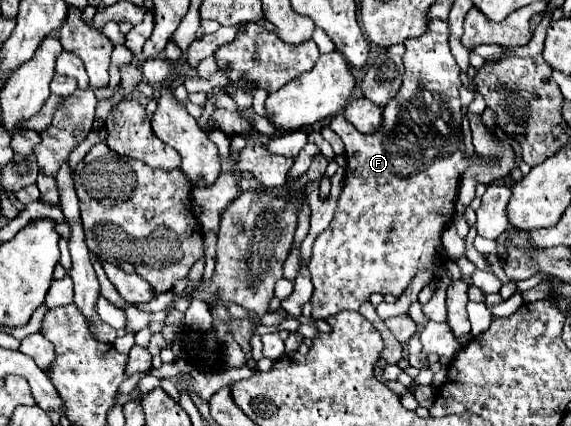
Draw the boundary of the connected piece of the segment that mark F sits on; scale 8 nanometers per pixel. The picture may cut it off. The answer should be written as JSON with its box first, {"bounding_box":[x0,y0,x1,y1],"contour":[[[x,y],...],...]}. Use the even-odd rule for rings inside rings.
{"bounding_box":[309,21,475,319],"contour":[[[429,21],[429,29],[421,37],[405,41],[405,47],[403,85],[395,101],[385,105],[379,131],[363,137],[347,137],[347,121],[341,113],[335,115],[329,123],[329,127],[345,143],[347,167],[335,217],[331,225],[321,235],[317,235],[309,261],[311,281],[315,287],[311,297],[315,319],[327,319],[329,315],[335,315],[343,309],[357,311],[371,293],[389,293],[399,297],[419,271],[437,275],[437,269],[441,267],[441,263],[435,261],[435,255],[441,255],[441,235],[455,213],[459,177],[467,165],[475,163],[475,157],[471,161],[463,159],[463,143],[459,131],[463,119],[459,101],[459,89],[463,87],[459,79],[461,71],[449,49],[449,21]],[[423,89],[443,97],[415,97],[415,93]]]}

